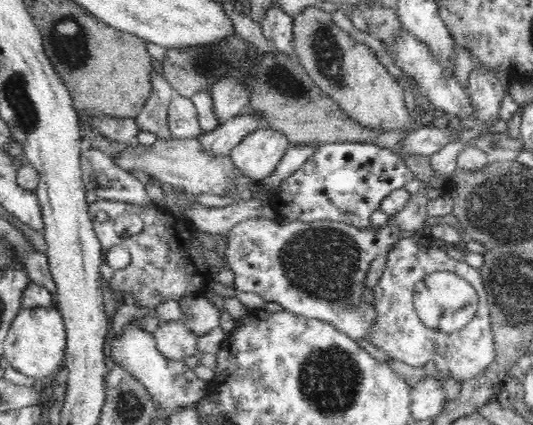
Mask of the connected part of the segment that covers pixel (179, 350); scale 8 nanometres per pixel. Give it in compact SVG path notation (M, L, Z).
M170 321L159 324L153 336L158 351L166 359L183 361L186 357L195 356L198 336L182 322Z

